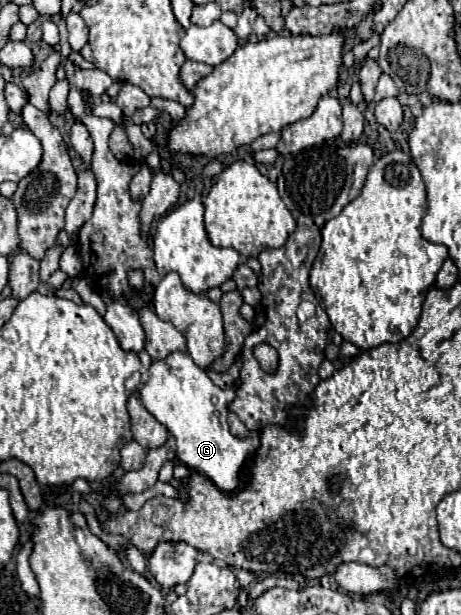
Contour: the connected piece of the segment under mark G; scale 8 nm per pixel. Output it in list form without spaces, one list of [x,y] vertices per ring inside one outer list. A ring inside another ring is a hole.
[[[179,351],[161,361],[153,361],[149,367],[149,381],[141,389],[145,409],[177,439],[179,463],[213,481],[223,493],[237,491],[239,471],[245,459],[259,447],[259,433],[251,433],[245,439],[237,439],[229,433],[227,405],[233,397],[235,391],[232,388],[223,391],[213,385],[207,373],[197,367],[187,353]]]

